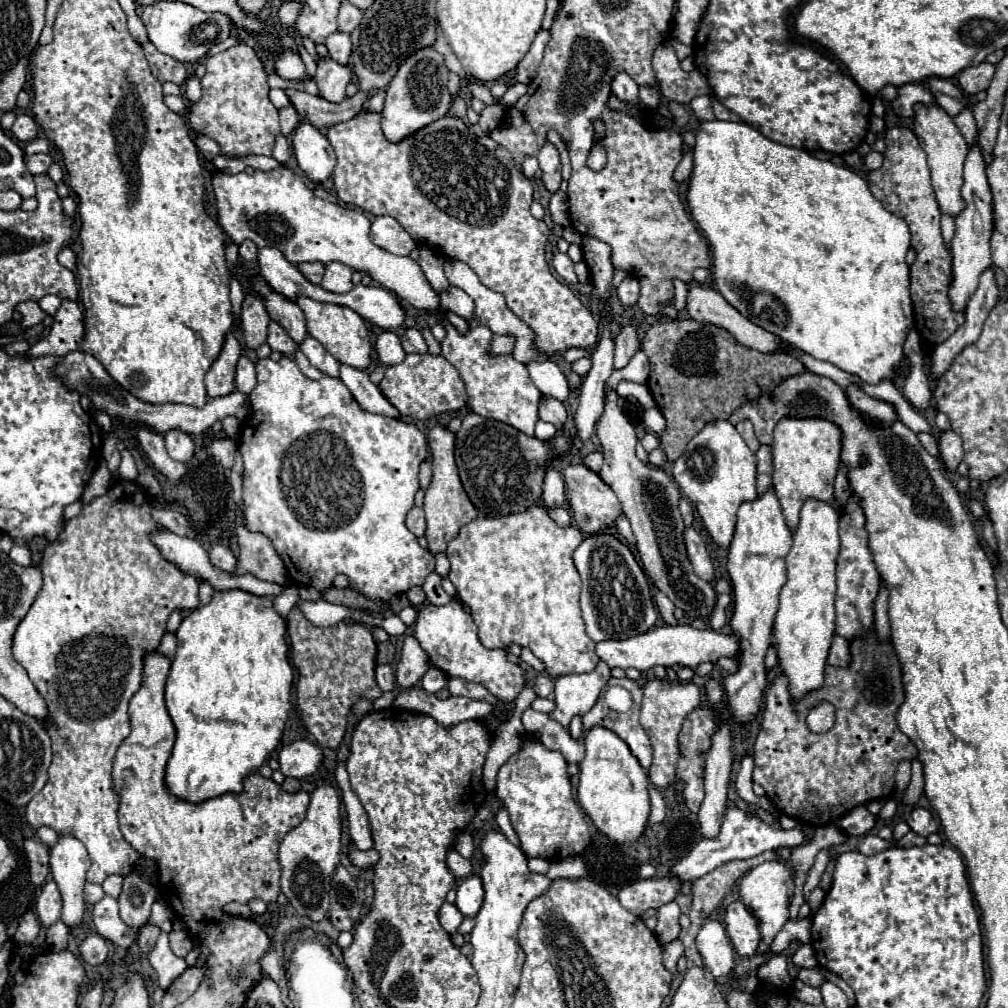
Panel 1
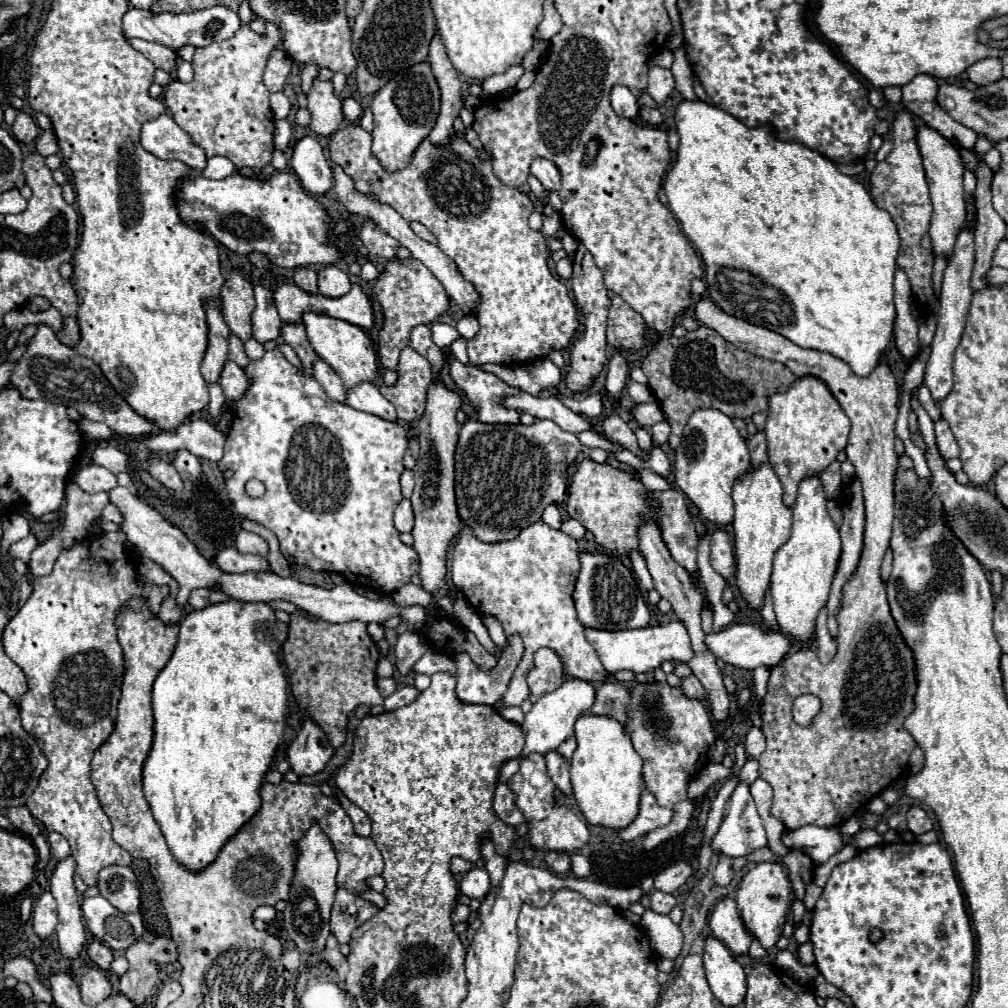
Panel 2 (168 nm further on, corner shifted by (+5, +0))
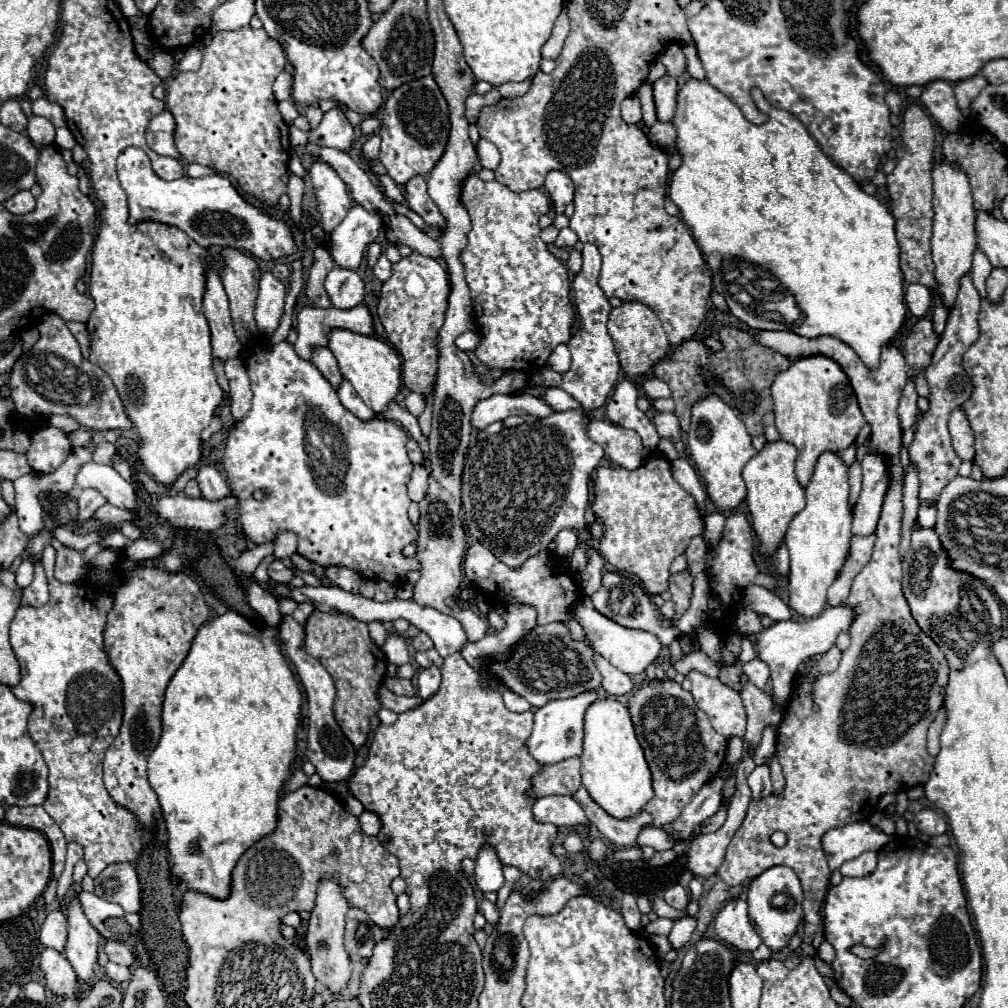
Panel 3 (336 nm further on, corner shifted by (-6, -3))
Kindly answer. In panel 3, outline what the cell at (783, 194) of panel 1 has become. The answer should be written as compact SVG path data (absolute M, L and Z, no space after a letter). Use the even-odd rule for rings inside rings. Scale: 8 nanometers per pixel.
M687 80L677 94L677 110L673 118L673 126L677 130L675 148L681 154L681 166L673 172L669 182L669 198L679 206L683 222L691 228L691 234L695 242L699 244L701 252L705 254L705 260L711 268L713 286L715 290L727 300L729 310L733 316L737 316L741 322L745 322L751 330L781 330L781 316L785 318L785 328L801 334L805 338L817 338L817 336L835 336L849 344L857 356L863 360L865 366L871 370L877 368L881 348L899 332L903 320L905 320L905 292L903 292L903 276L899 268L899 244L895 238L895 220L889 214L889 210L875 198L865 194L855 180L841 168L837 168L819 148L819 144L813 140L813 136L807 132L807 128L789 112L771 106L763 92L759 88L753 88L751 92L755 106L759 112L763 112L767 122L753 124L749 122L737 104L733 104L723 92L719 92L715 86L711 86L707 80ZM787 306L793 306L793 314L787 314Z

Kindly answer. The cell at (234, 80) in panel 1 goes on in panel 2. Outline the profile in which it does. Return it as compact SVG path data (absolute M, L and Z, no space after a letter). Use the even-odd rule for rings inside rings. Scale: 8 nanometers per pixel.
M266 23L266 35L256 35L244 25L230 39L196 49L192 83L172 81L164 89L164 105L192 141L206 151L206 157L222 155L238 169L252 167L256 171L270 163L274 151L274 113L262 75L270 53L278 45L280 29L276 25Z

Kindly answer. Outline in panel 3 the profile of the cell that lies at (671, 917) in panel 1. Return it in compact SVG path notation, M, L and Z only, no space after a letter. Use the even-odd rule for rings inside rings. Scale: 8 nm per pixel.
M681 884L669 886L669 888L663 892L663 898L665 898L667 904L671 904L673 908L679 908L679 910L683 910L683 908L689 904L689 894L687 894L687 890L685 890Z

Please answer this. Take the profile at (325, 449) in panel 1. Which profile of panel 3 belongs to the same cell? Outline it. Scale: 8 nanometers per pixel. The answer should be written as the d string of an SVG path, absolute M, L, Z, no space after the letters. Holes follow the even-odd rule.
M287 340L277 342L277 344L269 344L269 342L251 344L243 352L243 360L245 360L247 374L251 378L253 406L251 406L251 412L243 420L235 422L233 430L227 436L227 442L223 448L223 468L227 472L227 482L229 482L231 492L235 496L239 496L239 514L241 514L241 526L243 526L245 536L255 544L265 544L265 542L271 542L275 538L275 534L291 530L299 536L299 554L319 566L333 566L333 564L347 566L347 568L359 572L363 578L387 580L391 584L401 584L409 570L419 570L417 558L405 558L401 554L407 544L413 544L417 540L417 528L407 518L407 508L411 504L411 500L407 496L407 482L409 482L411 470L413 470L413 464L407 458L407 450L405 450L407 432L399 424L389 422L389 420L373 418L369 422L363 422L357 416L353 416L347 408L343 408L343 404L337 398L337 390L323 378L323 374L313 366L313 362L299 358L293 350L293 344L289 344ZM255 490L261 490L265 494L265 500L261 500L261 502L253 500L251 496Z

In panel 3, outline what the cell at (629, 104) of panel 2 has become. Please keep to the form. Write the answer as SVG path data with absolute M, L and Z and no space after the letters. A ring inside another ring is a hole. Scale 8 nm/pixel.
M629 96L621 104L621 114L627 124L641 124L641 104L637 96Z

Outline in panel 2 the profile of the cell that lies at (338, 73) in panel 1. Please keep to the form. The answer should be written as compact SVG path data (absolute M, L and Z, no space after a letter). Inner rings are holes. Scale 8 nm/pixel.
M316 77L312 83L312 89L308 93L308 109L312 113L310 129L318 135L332 135L344 121L340 107L342 107L342 103L334 95L332 83Z

